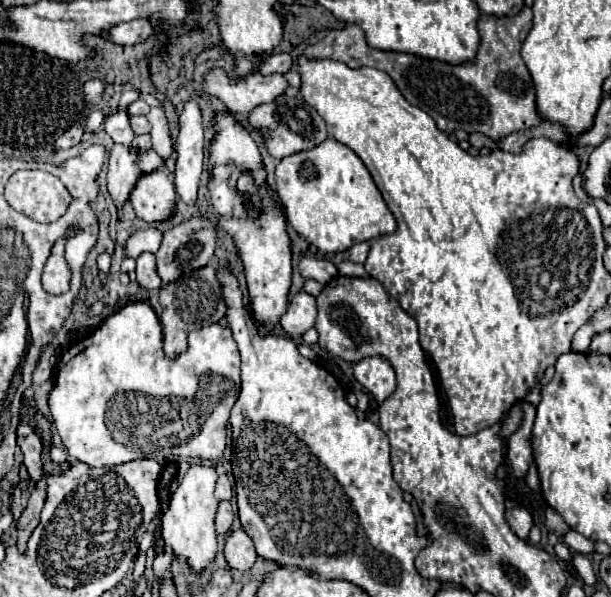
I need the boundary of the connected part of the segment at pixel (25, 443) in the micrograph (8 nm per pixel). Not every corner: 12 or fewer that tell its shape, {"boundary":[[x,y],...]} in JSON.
{"boundary":[[35,433],[19,436],[23,464],[33,482],[39,480],[42,442]]}

